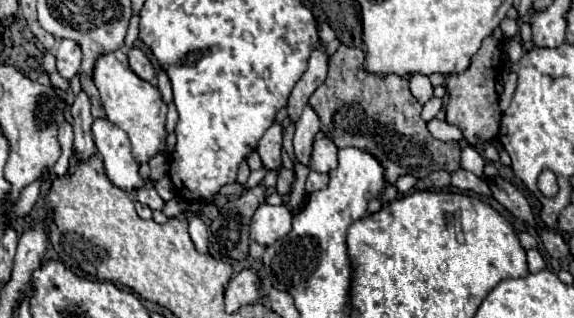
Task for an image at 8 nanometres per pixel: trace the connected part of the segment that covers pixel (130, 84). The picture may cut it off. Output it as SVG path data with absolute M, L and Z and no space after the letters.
M121 49L111 51L111 53L103 53L101 57L97 57L95 67L93 67L93 83L99 89L107 119L129 135L135 161L147 163L157 151L161 151L161 147L167 139L167 133L165 133L167 105L161 101L159 89L147 81L141 81L129 69L127 55Z

